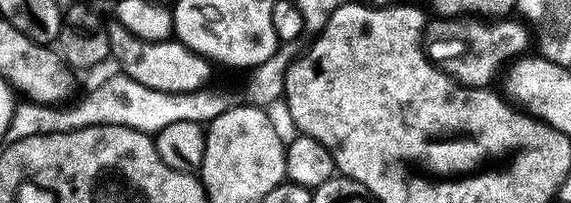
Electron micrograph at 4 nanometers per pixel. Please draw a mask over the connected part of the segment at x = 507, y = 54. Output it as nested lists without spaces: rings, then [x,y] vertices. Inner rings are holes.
[[[468,16],[459,17],[433,17],[425,23],[424,35],[425,43],[430,44],[435,41],[449,41],[452,38],[460,38],[471,50],[456,59],[450,59],[440,64],[443,72],[452,79],[468,88],[489,87],[494,76],[500,67],[503,69],[507,62],[525,55],[529,51],[529,44],[532,44],[532,34],[529,27],[518,18],[501,17],[494,19],[475,18]],[[473,52],[478,58],[473,57]],[[506,60],[508,60],[506,62]]]

